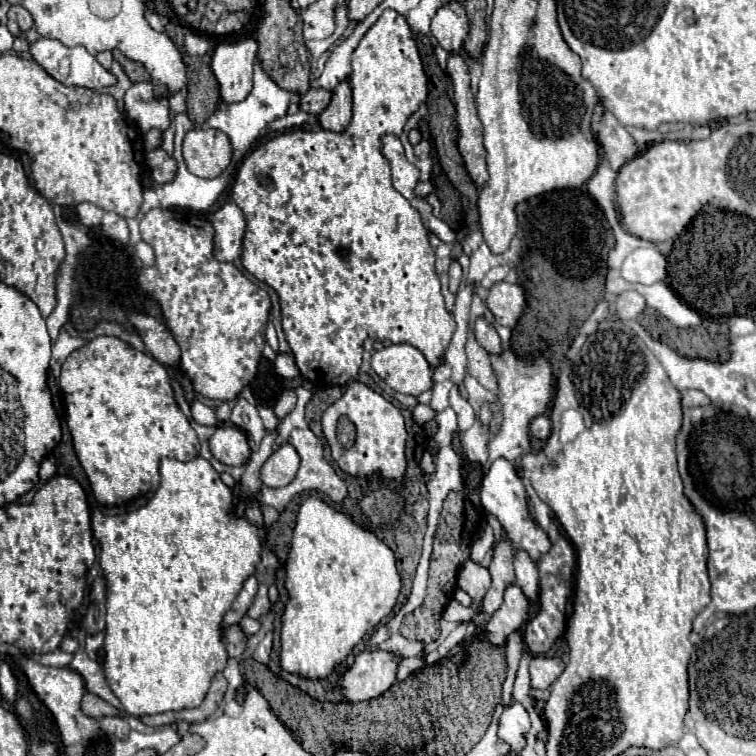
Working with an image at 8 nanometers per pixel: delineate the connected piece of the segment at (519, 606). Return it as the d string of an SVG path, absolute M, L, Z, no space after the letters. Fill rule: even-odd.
M515 584L507 588L503 606L497 612L493 612L493 616L483 626L479 626L477 634L483 636L483 640L487 640L493 646L503 646L509 634L521 628L525 620L527 620L527 598L523 590Z

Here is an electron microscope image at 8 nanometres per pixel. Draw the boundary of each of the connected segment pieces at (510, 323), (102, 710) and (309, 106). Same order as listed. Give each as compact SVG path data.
M497 282L487 296L487 306L501 326L513 328L525 312L525 292L519 284Z
M85 694L81 700L81 710L83 714L87 714L89 718L103 718L103 716L123 716L123 712L119 712L117 708L113 708L111 704L107 704L105 700L101 700L95 694Z
M309 88L307 94L301 96L301 110L307 112L307 114L321 114L329 102L331 102L331 96L333 92L331 90L323 90L323 88Z

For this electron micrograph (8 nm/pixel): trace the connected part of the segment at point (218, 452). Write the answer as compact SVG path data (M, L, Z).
M223 424L215 430L209 438L209 448L211 454L227 466L243 466L251 454L247 436L231 424Z

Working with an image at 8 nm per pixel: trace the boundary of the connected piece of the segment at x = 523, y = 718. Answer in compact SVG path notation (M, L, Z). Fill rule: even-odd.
M511 704L503 710L499 718L499 730L497 736L501 742L509 744L513 752L521 752L525 748L525 734L529 732L531 722L521 704Z

